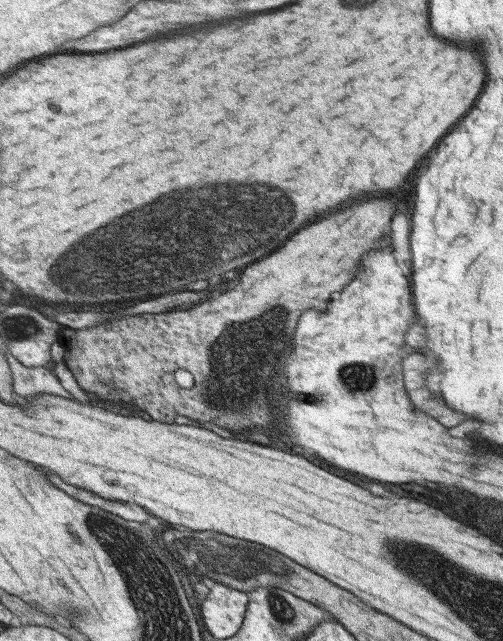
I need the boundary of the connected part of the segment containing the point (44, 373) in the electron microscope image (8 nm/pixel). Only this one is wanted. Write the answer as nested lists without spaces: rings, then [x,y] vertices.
[[[7,350],[7,358],[11,364],[13,372],[13,386],[15,392],[21,396],[35,396],[39,392],[53,392],[57,396],[69,396],[67,390],[59,383],[59,378],[55,373],[41,366],[29,367],[24,365],[19,359]]]

